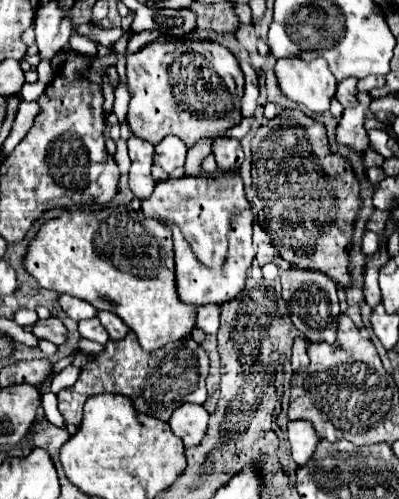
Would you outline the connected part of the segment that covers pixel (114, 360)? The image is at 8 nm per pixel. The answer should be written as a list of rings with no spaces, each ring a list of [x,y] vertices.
[[[128,332],[122,340],[108,340],[104,350],[100,354],[94,354],[94,360],[90,360],[82,368],[76,384],[58,392],[58,410],[64,416],[66,424],[78,426],[82,422],[82,406],[88,396],[114,392],[132,398],[138,412],[168,422],[174,408],[178,408],[180,404],[204,404],[206,374],[208,354],[198,344],[166,344],[158,348],[158,352],[144,352],[136,342],[134,332]]]

